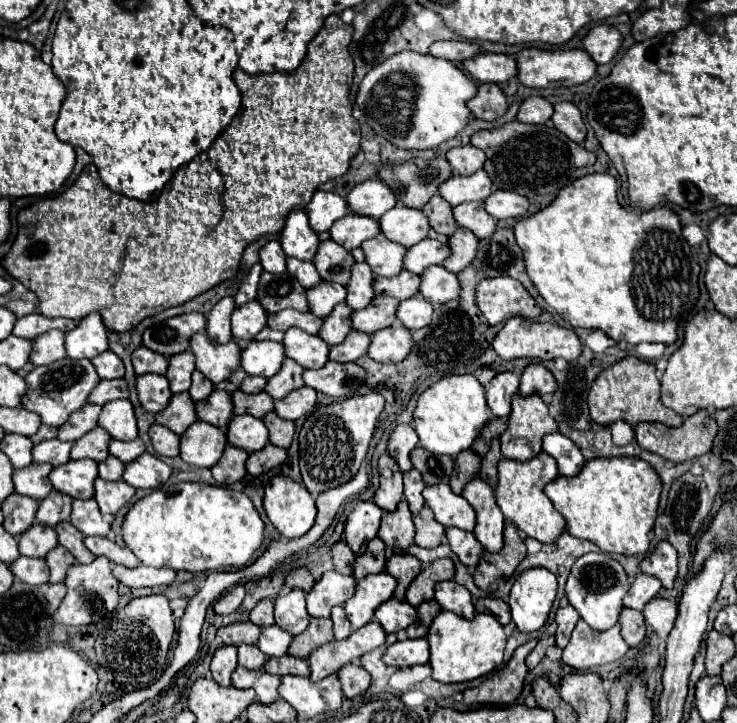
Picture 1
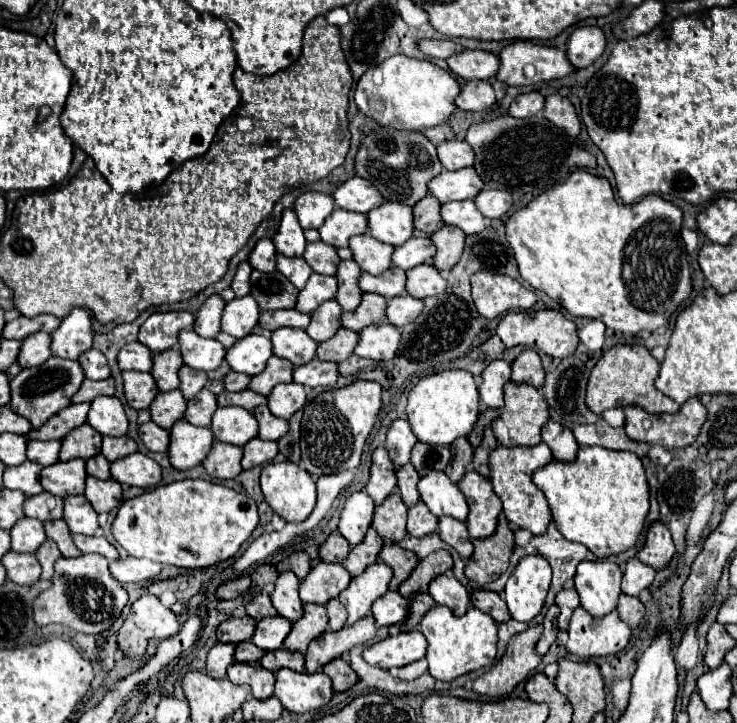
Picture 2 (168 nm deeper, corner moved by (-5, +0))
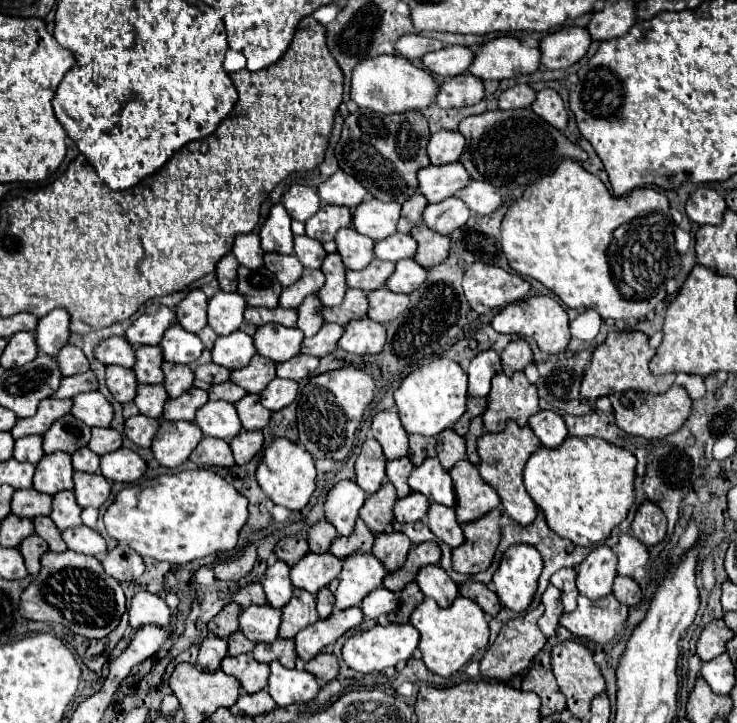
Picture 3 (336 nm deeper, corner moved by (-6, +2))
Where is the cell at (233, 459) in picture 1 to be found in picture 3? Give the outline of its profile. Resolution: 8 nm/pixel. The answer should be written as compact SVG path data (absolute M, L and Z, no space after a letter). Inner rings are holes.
M204 436L200 440L200 444L192 450L190 454L190 460L194 464L202 464L202 466L234 466L234 456L232 456L232 450L230 450L230 444L226 440L220 440L220 438L210 438L210 436Z

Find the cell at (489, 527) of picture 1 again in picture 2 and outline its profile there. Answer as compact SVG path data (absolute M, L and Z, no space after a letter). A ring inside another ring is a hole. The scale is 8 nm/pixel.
M467 472L459 484L469 504L467 528L473 538L489 538L497 530L499 514L503 512L501 500L495 496L493 486L487 478L477 472Z

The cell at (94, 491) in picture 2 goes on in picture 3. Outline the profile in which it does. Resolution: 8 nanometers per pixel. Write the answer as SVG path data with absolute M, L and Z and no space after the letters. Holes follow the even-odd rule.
M74 472L74 496L80 508L100 508L110 496L110 484L102 478L102 474Z

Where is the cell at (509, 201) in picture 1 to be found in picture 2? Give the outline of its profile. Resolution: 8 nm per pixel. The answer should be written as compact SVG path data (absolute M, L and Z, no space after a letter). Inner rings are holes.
M481 190L475 196L475 204L485 218L501 218L511 210L513 196L499 190Z

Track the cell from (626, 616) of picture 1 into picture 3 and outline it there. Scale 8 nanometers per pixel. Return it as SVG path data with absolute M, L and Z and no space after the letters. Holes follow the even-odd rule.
M616 576L616 580L614 580L614 596L618 598L618 602L634 606L634 604L640 602L642 590L640 590L640 586L638 586L638 582L634 578Z

